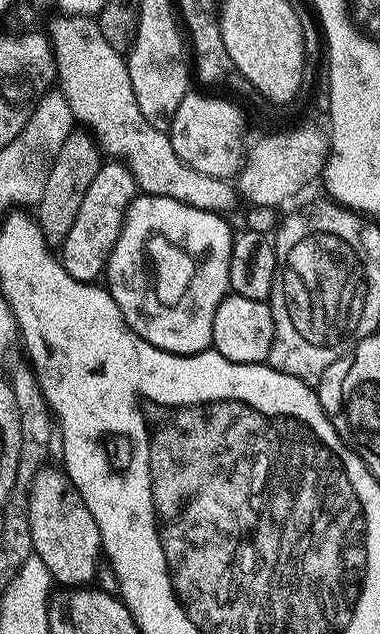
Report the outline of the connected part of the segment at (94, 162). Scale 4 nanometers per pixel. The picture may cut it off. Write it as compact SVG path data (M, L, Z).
M76 127L59 148L57 157L50 167L46 189L38 204L38 220L40 229L49 245L63 246L66 235L70 235L70 227L74 227L74 218L78 216L78 207L82 207L82 198L90 183L94 183L94 175L98 175L102 164L102 149L91 132Z

